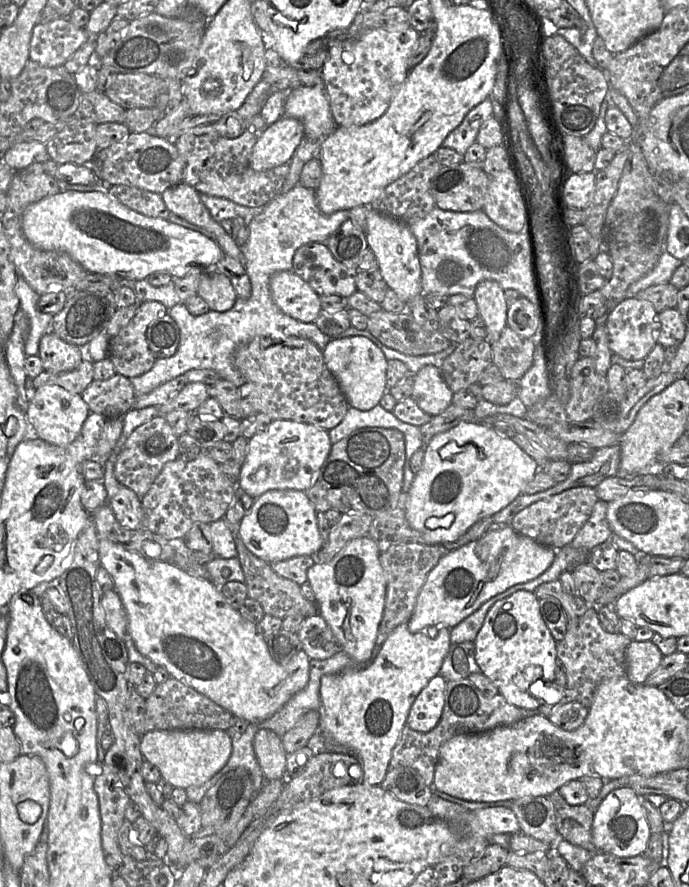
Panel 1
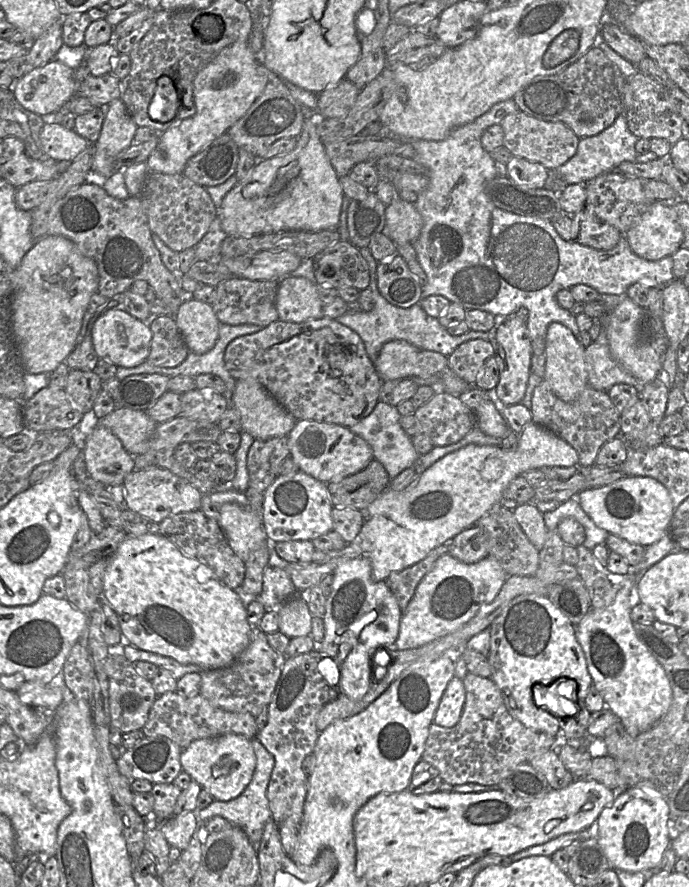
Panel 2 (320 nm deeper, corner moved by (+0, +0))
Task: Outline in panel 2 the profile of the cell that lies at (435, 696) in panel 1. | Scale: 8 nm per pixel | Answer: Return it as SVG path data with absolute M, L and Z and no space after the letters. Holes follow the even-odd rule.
M454 676L441 698L433 722L442 727L455 726L461 718L465 699L466 691L463 681Z

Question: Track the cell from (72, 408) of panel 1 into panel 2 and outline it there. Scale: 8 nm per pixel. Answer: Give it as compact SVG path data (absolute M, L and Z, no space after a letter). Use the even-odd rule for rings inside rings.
M99 424L86 426L85 446L83 448L85 470L89 477L102 482L105 486L121 485L134 471L135 460L123 446L120 439L107 427Z

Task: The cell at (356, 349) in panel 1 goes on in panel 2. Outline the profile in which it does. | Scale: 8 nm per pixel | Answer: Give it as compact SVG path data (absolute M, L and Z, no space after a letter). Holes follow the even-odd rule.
M405 340L386 342L374 365L383 382L406 378L430 378L449 367L447 356L419 348Z

